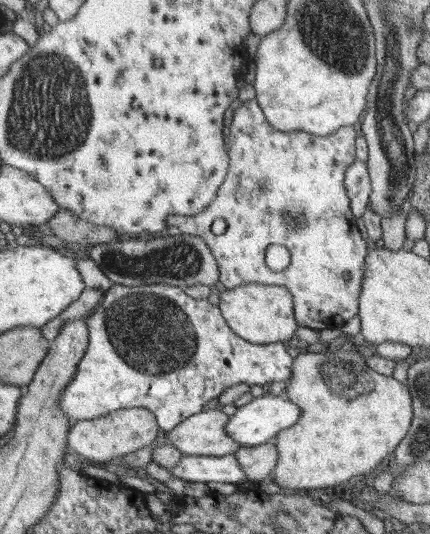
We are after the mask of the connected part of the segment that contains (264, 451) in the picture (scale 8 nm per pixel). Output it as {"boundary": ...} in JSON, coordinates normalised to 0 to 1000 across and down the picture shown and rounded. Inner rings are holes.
{"boundary":[[[623,826],[595,835],[560,835],[544,850],[563,882],[572,886],[574,899],[600,903],[635,884],[647,860],[647,839],[637,826]]]}

